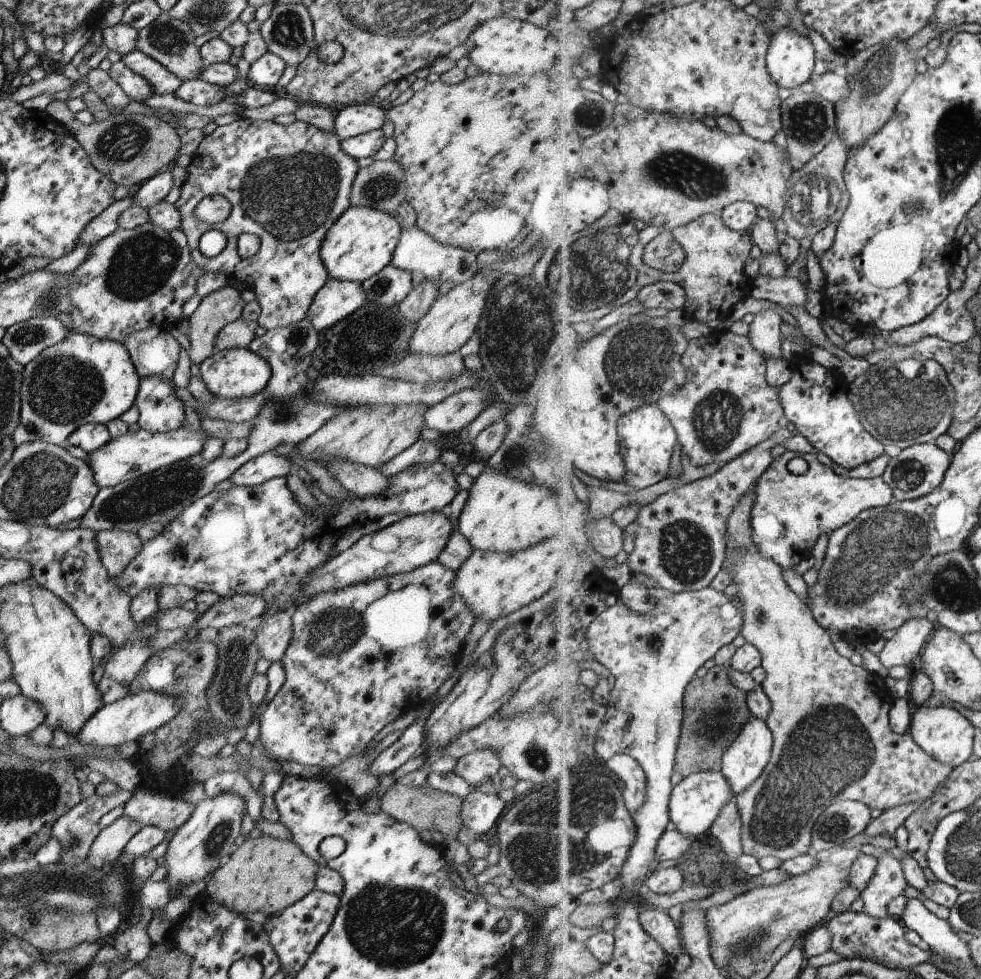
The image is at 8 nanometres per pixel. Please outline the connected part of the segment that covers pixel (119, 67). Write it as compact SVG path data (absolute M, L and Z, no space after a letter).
M122 61L104 64L104 66L109 78L121 88L128 101L140 102L145 97L153 96L149 82L131 72Z

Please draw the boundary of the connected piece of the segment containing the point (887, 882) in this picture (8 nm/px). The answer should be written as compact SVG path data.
M885 850L878 860L875 877L866 890L861 892L864 912L871 917L881 919L890 915L890 903L902 896L911 886L907 881L902 862L898 862Z

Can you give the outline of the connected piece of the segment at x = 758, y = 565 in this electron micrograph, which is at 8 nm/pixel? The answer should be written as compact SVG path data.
M756 545L751 546L746 550L739 552L731 552L726 550L726 561L723 564L725 572L733 574L733 584L738 588L737 598L743 604L743 626L741 626L741 636L745 636L748 643L753 644L759 650L762 657L762 668L766 671L765 681L762 683L762 688L766 696L771 700L772 712L767 720L768 726L771 728L771 733L774 735L774 750L770 765L767 766L763 776L745 793L739 794L738 801L739 811L742 819L742 846L744 853L755 857L757 860L766 856L775 857L782 862L790 859L795 859L800 855L806 855L811 848L811 837L813 828L817 825L817 820L820 818L821 812L825 808L834 804L840 799L850 799L853 801L861 801L866 803L871 809L880 809L883 812L891 808L897 808L909 802L918 802L919 800L929 799L934 796L934 793L939 789L943 782L946 782L950 775L954 772L953 766L947 766L941 762L937 762L932 758L915 740L910 732L906 734L895 734L890 726L890 713L893 709L895 698L890 693L890 690L881 684L880 680L871 672L868 672L863 666L855 666L849 658L843 657L836 650L831 634L819 625L815 619L814 612L811 611L808 601L804 601L797 596L787 584L785 580L784 569L773 558L767 558L766 555L759 552Z

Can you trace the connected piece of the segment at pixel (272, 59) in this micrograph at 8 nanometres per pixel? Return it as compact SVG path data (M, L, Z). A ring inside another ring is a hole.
M268 51L249 66L247 82L250 86L271 90L277 84L286 65L281 58Z

